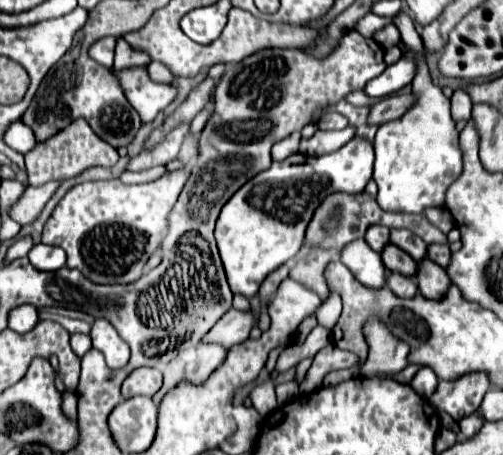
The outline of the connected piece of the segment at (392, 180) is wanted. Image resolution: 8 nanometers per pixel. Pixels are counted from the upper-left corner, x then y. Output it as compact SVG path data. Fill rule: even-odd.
M399 43L403 55L416 62L415 79L411 81L415 91L415 107L405 111L399 119L383 123L375 135L375 171L379 193L377 203L385 211L423 213L425 207L443 207L447 187L461 175L463 161L459 149L459 133L451 119L451 105L443 103L443 93L433 85L426 55L410 51Z

